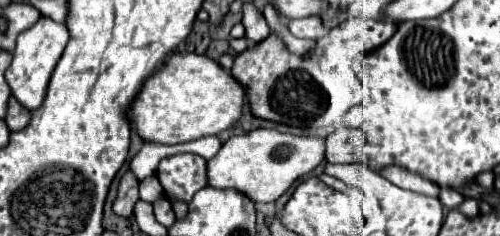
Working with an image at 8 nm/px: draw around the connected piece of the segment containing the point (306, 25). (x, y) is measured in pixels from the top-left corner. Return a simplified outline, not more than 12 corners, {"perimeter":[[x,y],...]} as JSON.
{"perimeter":[[321,17],[293,19],[289,31],[301,39],[321,39],[327,27]]}

